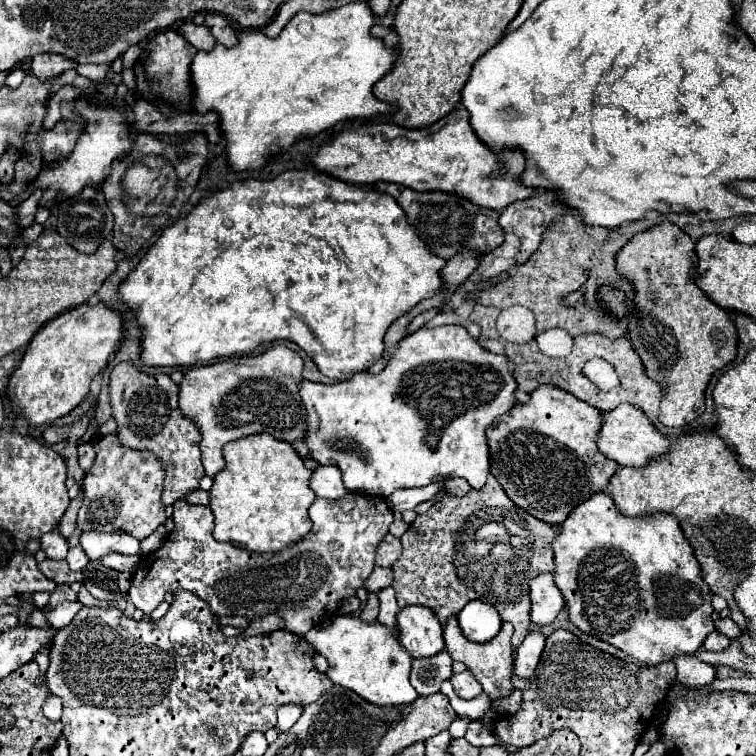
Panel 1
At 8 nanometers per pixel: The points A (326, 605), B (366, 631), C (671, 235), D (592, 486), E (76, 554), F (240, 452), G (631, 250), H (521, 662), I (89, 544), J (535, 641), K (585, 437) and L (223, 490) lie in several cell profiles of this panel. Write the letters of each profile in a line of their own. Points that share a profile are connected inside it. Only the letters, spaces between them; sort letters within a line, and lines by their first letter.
A
B
C G
D K
E
F L
H J
I

